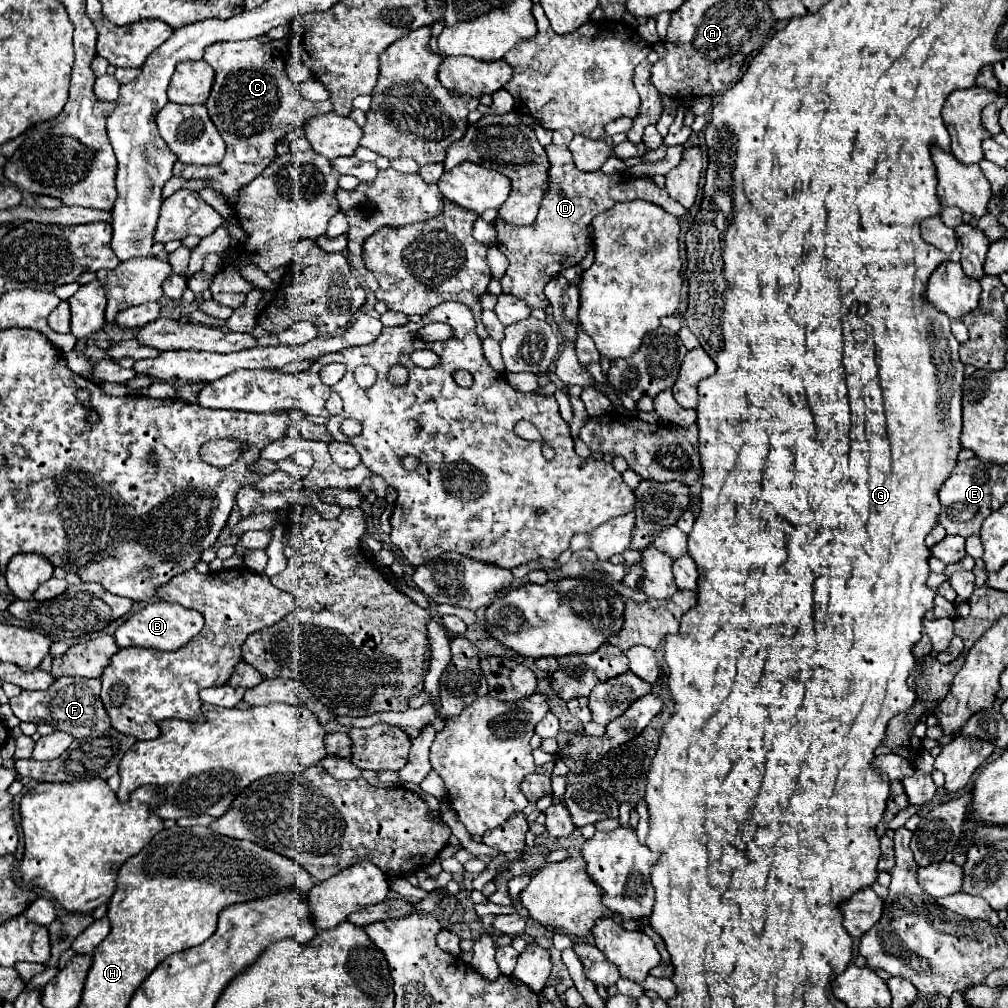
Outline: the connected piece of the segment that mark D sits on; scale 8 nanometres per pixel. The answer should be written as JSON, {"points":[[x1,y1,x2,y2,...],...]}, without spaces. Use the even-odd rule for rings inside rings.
{"points":[[546,146,546,154,550,160,550,188,540,204,540,212,534,226,508,226,502,220,496,220,496,244,510,260,510,266,504,274,502,290,516,298,522,298,530,308,546,308,550,302,544,296,544,286,562,270,576,266,586,252,590,250,590,232,588,226,594,216,610,210,616,202,628,200,648,200,662,206,672,216,682,216,686,210,674,202,668,192,654,184,652,178,636,178,632,174,622,172,606,176,598,172,580,172,572,162,572,154,566,146],[622,184,622,196,620,196]]}

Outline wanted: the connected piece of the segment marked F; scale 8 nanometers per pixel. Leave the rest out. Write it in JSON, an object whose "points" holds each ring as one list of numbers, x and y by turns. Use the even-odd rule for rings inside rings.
{"points":[[56,678,48,690,22,690,16,698,10,700,10,706,22,722,50,724,74,738,86,738,92,732,102,734,110,730,110,718,100,700,100,678]]}

